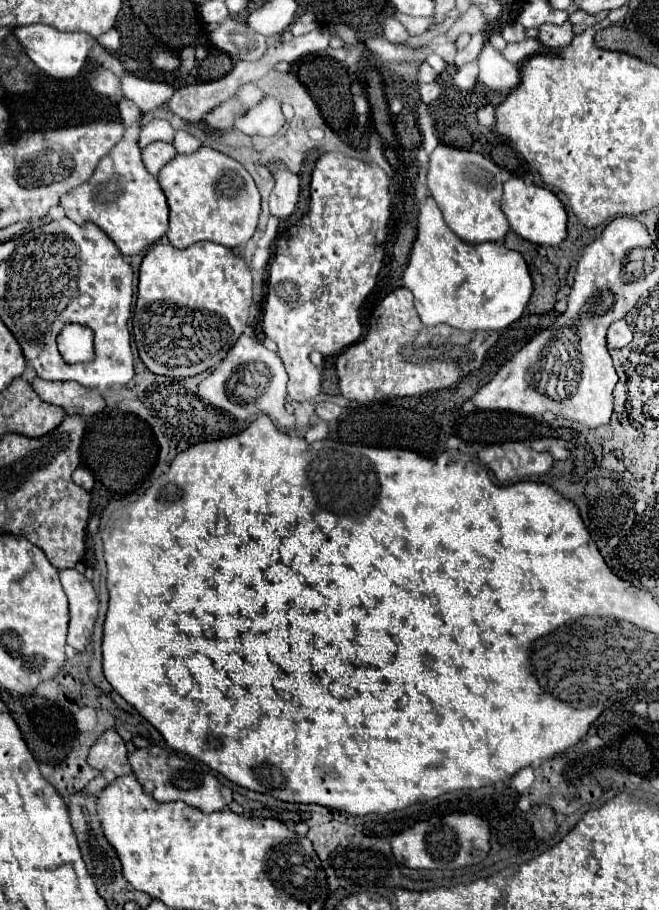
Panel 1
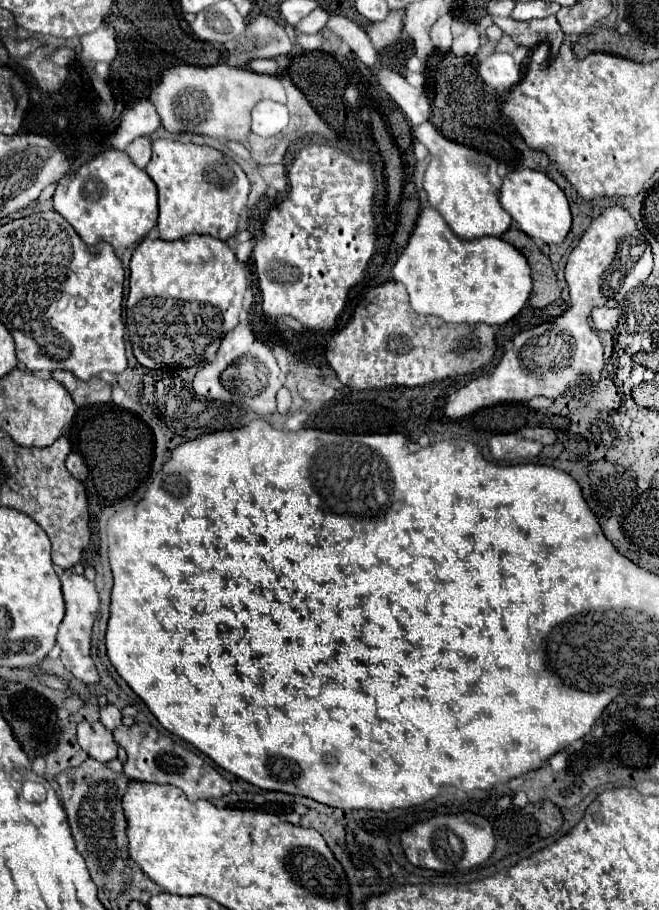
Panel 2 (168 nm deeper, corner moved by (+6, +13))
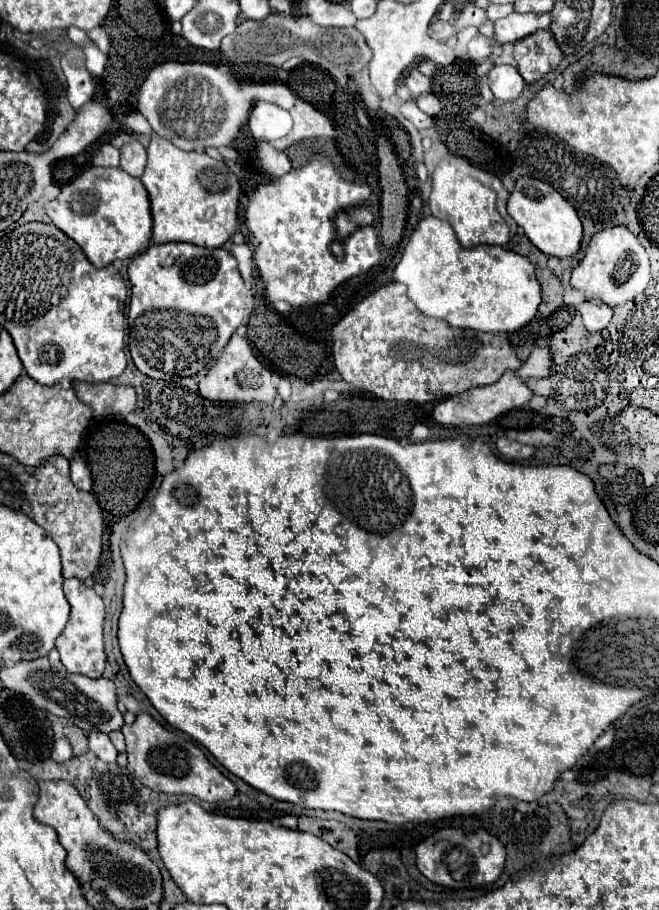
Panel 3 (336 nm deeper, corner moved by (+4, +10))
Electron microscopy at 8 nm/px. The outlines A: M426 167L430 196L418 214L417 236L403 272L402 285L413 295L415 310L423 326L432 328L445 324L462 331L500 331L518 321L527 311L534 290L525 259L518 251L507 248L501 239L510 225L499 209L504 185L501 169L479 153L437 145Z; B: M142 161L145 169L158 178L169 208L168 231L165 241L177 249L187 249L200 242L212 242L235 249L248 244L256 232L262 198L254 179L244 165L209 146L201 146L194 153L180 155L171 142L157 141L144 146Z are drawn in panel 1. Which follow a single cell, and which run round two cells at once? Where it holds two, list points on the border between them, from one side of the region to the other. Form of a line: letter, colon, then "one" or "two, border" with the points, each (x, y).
A: two, border (430, 195), (437, 205), (445, 224), (460, 240), (470, 244), (485, 241), (501, 242)
B: two, border (178, 154), (159, 170), (158, 177)

